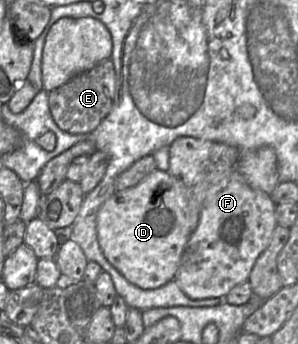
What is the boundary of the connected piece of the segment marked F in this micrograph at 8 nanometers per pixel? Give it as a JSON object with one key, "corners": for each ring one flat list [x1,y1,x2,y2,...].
{"corners":[[236,170,213,185,173,279,183,293,193,300,224,298,234,286,247,281,255,261,270,243,277,225,275,209,271,196,250,187]]}

